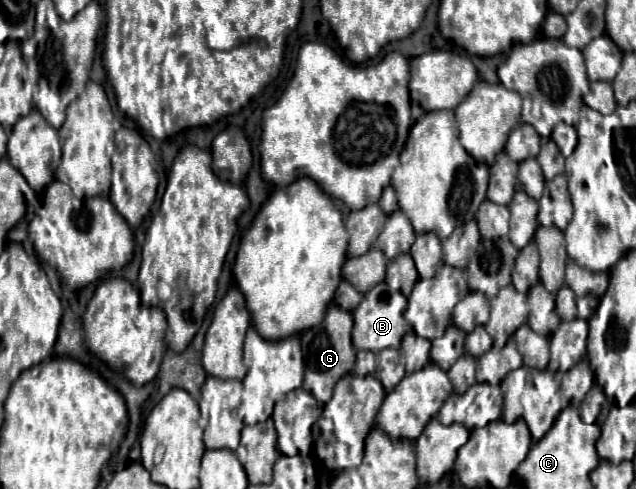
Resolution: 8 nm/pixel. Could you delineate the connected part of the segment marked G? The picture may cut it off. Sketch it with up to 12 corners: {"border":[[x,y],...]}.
{"border":[[331,305],[301,333],[303,389],[319,403],[353,371],[353,317]]}

